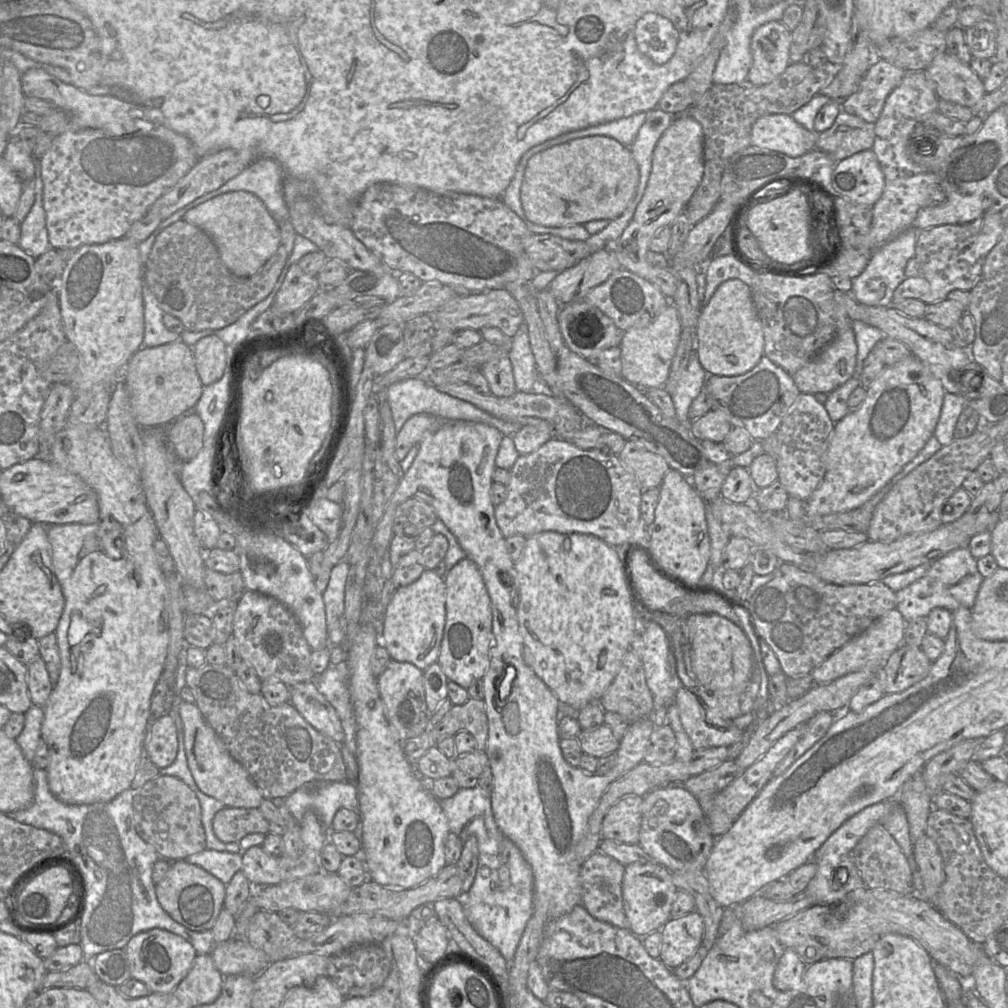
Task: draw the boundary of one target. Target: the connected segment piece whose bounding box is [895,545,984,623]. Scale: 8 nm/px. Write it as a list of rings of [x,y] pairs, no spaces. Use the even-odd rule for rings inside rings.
[[[967,545],[935,560],[922,578],[897,591],[896,609],[902,614],[906,623],[918,617],[927,617],[932,609],[938,607],[950,612],[961,606],[971,609],[983,580],[984,577],[977,568],[977,559],[972,556]]]

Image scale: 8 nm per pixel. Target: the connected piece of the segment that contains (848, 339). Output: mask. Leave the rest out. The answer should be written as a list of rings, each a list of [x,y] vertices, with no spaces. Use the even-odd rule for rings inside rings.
[[[852,328],[840,330],[792,379],[800,393],[829,394],[855,375],[857,344]]]

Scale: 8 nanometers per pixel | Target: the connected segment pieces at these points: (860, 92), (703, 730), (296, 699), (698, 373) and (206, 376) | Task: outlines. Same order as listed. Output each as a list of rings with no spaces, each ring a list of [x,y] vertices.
[[[874,59],[858,90],[842,102],[842,109],[875,124],[888,95],[901,83],[905,72],[884,59]]]
[[[684,686],[677,688],[673,702],[678,706],[681,723],[694,750],[729,747],[742,737],[743,730],[736,726],[717,727],[709,724],[696,695]]]
[[[314,681],[300,682],[290,687],[290,702],[303,718],[320,733],[342,744],[344,729],[336,710],[318,691]]]
[[[692,351],[686,369],[677,381],[674,391],[669,394],[676,411],[676,419],[680,423],[688,425],[688,428],[690,426],[689,407],[702,391],[707,376],[708,374],[701,366],[696,352]]]
[[[216,335],[201,338],[193,346],[197,372],[203,386],[217,382],[226,366],[226,345]]]

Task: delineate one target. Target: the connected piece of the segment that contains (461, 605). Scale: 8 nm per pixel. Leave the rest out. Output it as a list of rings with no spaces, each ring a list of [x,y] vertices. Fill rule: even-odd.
[[[468,557],[461,559],[449,570],[445,585],[446,622],[437,662],[448,680],[467,689],[475,680],[483,678],[490,664],[490,649],[493,644],[490,597],[478,566]]]

